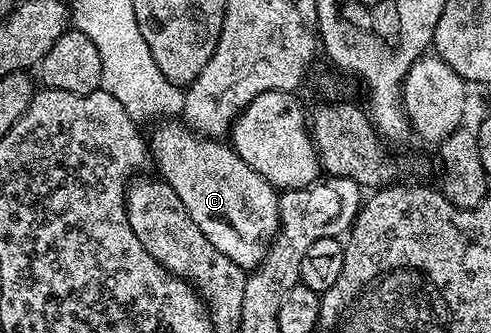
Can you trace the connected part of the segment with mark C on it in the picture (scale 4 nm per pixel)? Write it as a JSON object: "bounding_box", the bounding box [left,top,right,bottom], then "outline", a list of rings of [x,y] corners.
{"bounding_box":[148,119,278,271],"outline":[[[166,119],[158,126],[159,129],[148,137],[148,153],[158,164],[157,176],[161,180],[167,181],[176,191],[180,203],[192,215],[192,223],[204,231],[204,239],[216,247],[216,251],[224,251],[232,263],[242,266],[249,271],[258,266],[264,259],[266,250],[270,248],[270,243],[278,232],[278,198],[274,186],[269,185],[240,155],[235,153],[229,144],[218,139],[202,137],[199,133],[188,128],[181,120]]]}

